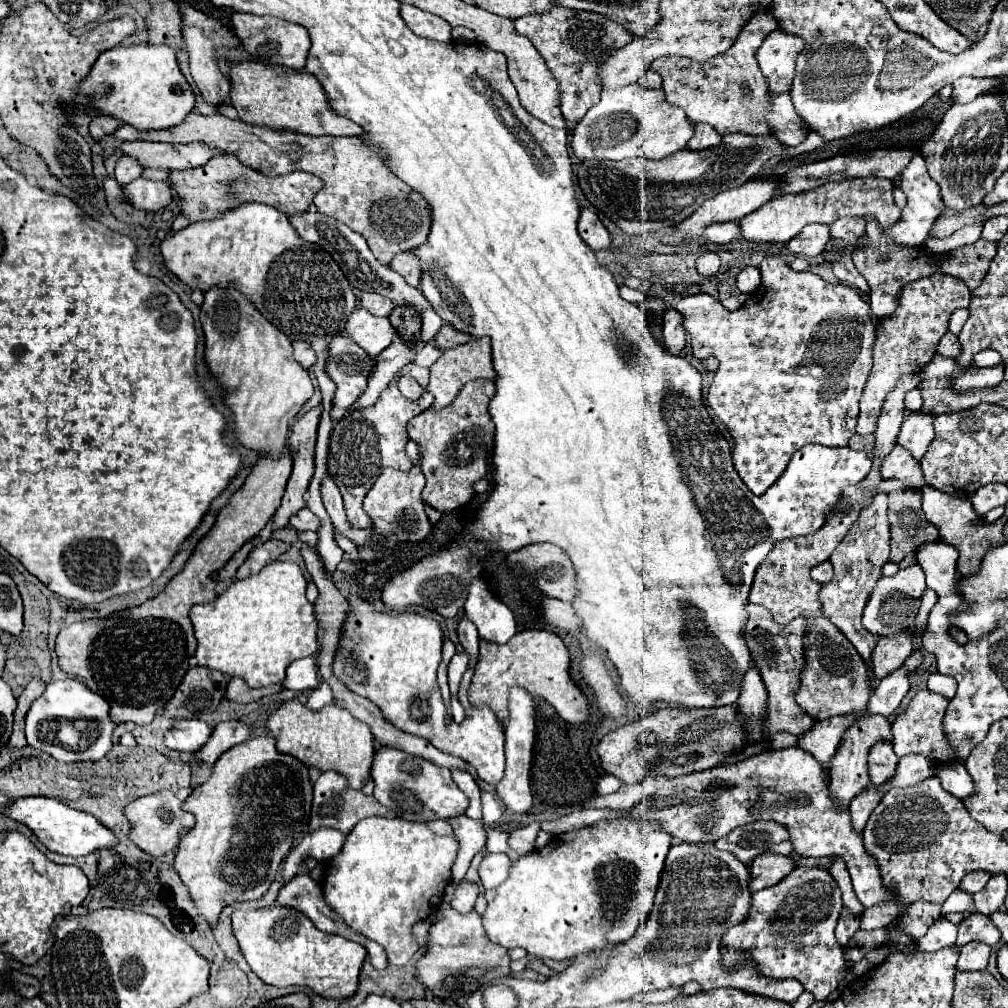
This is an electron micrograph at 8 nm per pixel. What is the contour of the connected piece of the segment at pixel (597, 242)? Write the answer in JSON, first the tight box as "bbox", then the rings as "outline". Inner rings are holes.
{"bbox":[578,209,614,251],"outline":[[[582,209],[580,219],[578,219],[578,233],[594,251],[614,247],[608,229],[602,225],[602,221],[590,209]]]}

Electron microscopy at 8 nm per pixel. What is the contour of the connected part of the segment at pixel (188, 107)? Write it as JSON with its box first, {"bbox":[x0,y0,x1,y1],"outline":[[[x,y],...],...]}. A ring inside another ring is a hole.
{"bbox":[78,45,196,129],"outline":[[[118,45],[108,49],[98,57],[90,75],[78,87],[78,113],[86,115],[88,111],[96,115],[112,115],[136,129],[168,129],[180,125],[196,105],[196,97],[180,73],[176,53],[168,45]]]}

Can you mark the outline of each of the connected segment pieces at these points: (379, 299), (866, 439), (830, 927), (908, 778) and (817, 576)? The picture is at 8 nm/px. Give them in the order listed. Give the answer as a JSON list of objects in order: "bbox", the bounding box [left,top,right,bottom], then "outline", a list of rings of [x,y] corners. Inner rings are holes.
[{"bbox":[360,291,392,317],"outline":[[[364,291],[360,295],[360,305],[364,309],[368,309],[370,313],[378,315],[378,317],[388,317],[390,311],[392,311],[392,301],[388,301],[388,297],[376,293],[376,291]]]},{"bbox":[848,433,876,453],"outline":[[[868,433],[868,435],[854,435],[852,439],[850,439],[850,443],[848,443],[848,447],[850,449],[854,449],[854,451],[864,451],[864,453],[872,453],[872,449],[874,449],[874,445],[876,445],[876,437],[874,437],[874,433]]]},{"bbox":[724,867,848,1001],"outline":[[[798,867],[778,885],[768,887],[764,891],[756,891],[752,895],[752,909],[750,909],[748,921],[744,921],[742,925],[736,925],[724,935],[724,947],[732,949],[732,953],[736,949],[748,949],[760,973],[772,979],[794,977],[804,985],[806,991],[814,993],[816,1001],[820,1001],[820,999],[826,999],[832,991],[836,991],[840,981],[848,973],[844,965],[842,947],[838,945],[834,937],[840,909],[842,909],[842,897],[834,877],[824,867]]]},{"bbox":[880,753,934,793],"outline":[[[920,753],[904,755],[898,761],[898,769],[896,769],[894,777],[888,783],[880,785],[880,793],[888,793],[892,787],[916,785],[932,775],[934,775],[934,765],[926,757],[920,757]]]},{"bbox":[812,561,832,583],"outline":[[[824,561],[816,567],[812,567],[812,579],[818,583],[828,583],[832,579],[832,565],[830,561]]]}]

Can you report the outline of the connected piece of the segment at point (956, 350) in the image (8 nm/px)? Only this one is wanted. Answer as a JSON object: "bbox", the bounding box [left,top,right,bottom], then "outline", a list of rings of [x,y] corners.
{"bbox":[938,331,960,359],"outline":[[[948,331],[938,343],[938,353],[944,355],[944,357],[952,357],[952,359],[960,357],[960,341],[958,341],[958,337]]]}

